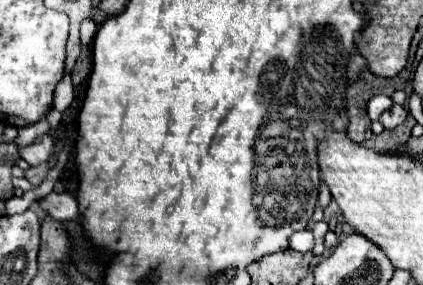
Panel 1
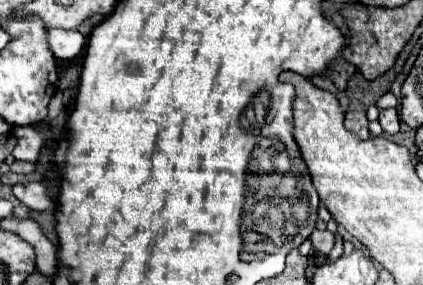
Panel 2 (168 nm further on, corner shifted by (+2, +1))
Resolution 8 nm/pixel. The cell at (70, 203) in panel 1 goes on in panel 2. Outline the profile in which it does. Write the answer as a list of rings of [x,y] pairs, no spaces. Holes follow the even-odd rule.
[[[30,182],[26,186],[14,184],[12,194],[16,200],[26,204],[30,210],[50,210],[52,208],[52,200],[48,198],[44,184],[40,184],[40,182]]]

